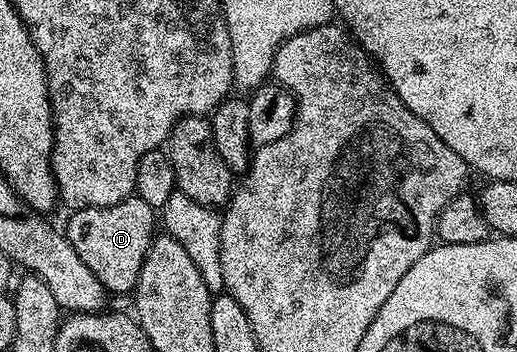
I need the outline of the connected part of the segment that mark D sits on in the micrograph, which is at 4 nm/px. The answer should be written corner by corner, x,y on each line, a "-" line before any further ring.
131,196
120,204
75,210
69,216
70,223
64,226
64,233
72,248
76,248
76,256
88,264
92,276
96,276
111,295
129,295
138,282
144,256
156,237
155,207
144,204
144,200
137,196

